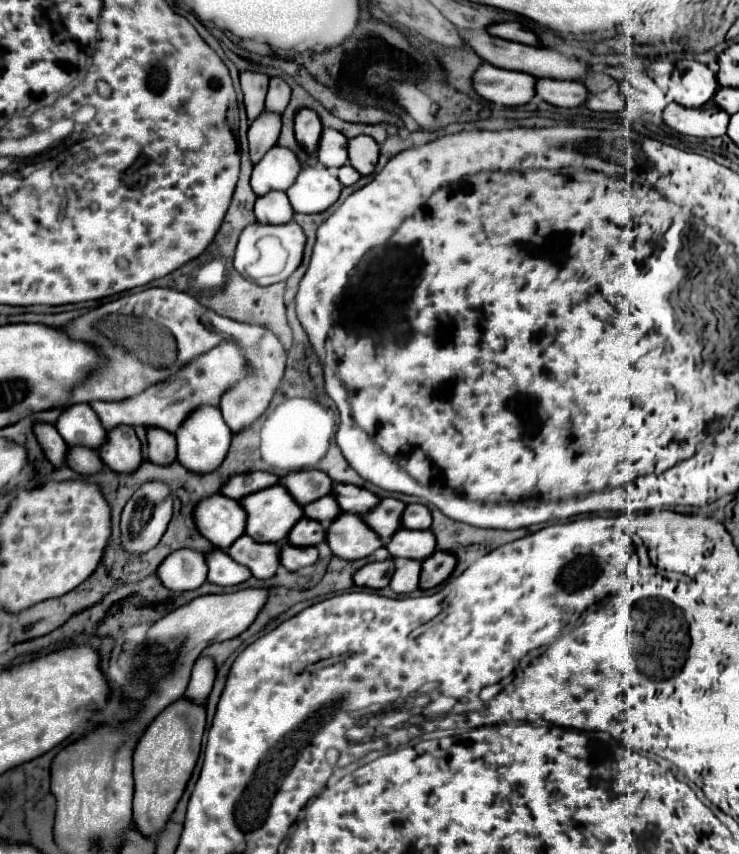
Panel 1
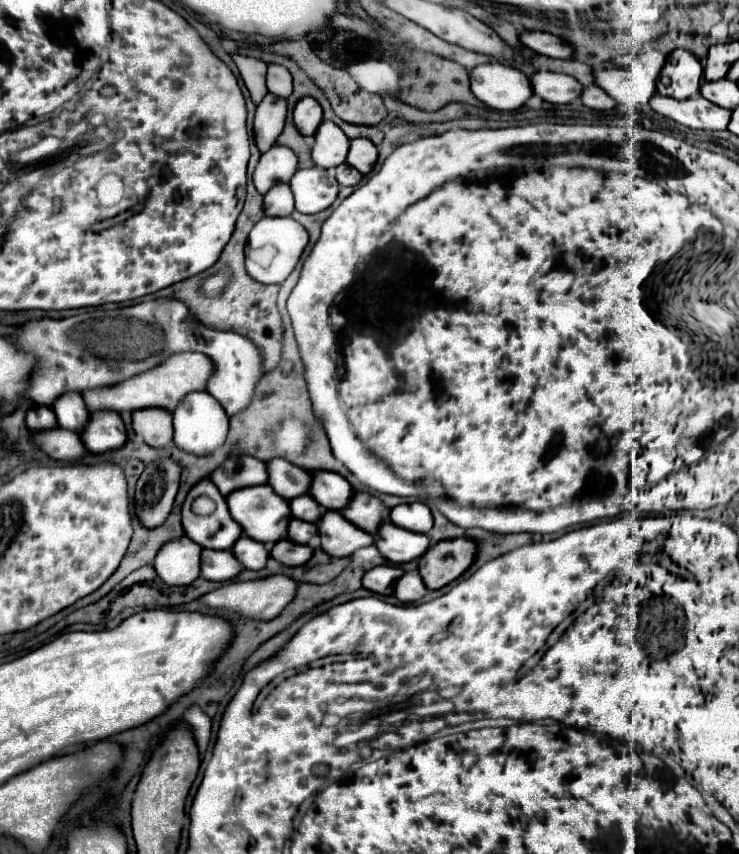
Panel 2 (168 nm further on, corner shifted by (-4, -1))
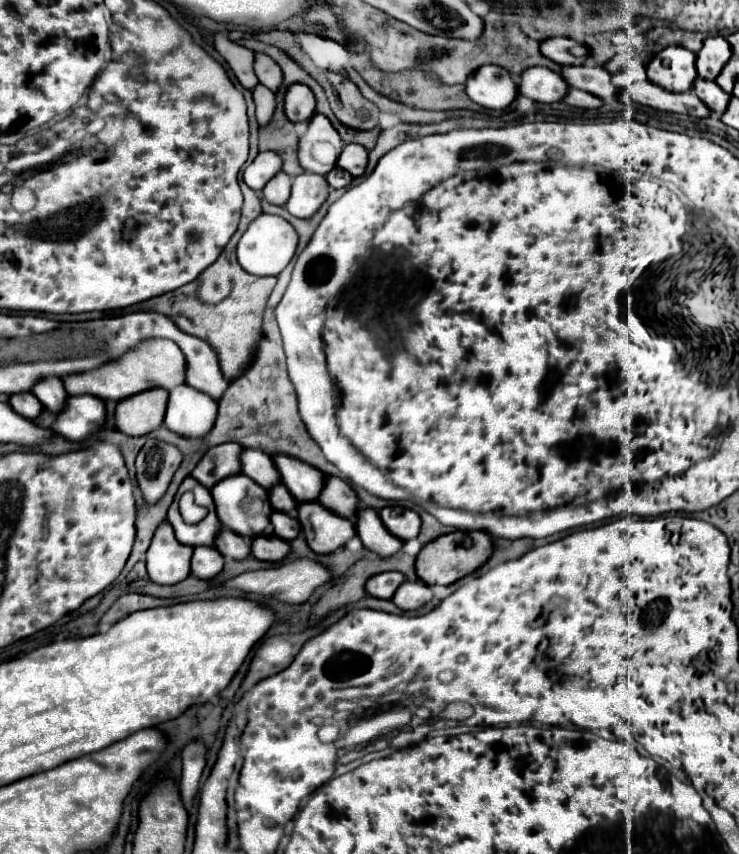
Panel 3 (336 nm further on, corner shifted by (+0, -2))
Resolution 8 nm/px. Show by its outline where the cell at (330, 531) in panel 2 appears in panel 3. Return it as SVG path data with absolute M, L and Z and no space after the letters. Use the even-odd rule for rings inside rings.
M314 501L314 503L300 503L298 505L298 521L302 523L302 531L306 535L306 541L308 541L310 549L314 553L320 553L320 555L334 553L336 549L344 547L356 535L354 523L350 519L340 519L332 511L326 511L326 507L322 507L318 501Z

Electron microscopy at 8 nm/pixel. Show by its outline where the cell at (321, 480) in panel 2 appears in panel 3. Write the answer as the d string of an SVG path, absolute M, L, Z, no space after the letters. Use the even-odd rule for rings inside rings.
M274 455L272 459L282 475L282 483L288 487L288 491L294 495L298 503L318 499L326 483L326 475L322 471L310 467L300 459L290 459L286 455Z

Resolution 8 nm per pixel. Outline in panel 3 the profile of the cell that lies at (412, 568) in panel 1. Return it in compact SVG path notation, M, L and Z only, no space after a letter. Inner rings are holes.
M404 581L392 597L392 601L402 611L416 611L430 599L432 599L432 589L420 581Z

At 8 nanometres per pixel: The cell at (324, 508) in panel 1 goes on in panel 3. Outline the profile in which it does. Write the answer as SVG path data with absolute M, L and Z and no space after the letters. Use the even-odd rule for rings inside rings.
M282 483L278 487L270 489L270 503L272 503L274 511L282 511L282 513L288 513L288 515L294 515L296 507L298 507L298 501L292 499L290 491Z

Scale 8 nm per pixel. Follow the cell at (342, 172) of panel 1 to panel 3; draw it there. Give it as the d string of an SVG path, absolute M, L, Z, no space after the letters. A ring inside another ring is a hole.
M334 167L334 169L326 175L326 179L328 179L328 183L330 183L332 189L342 189L342 187L348 187L354 177L352 177L348 171L344 171L344 169L340 169L340 167Z

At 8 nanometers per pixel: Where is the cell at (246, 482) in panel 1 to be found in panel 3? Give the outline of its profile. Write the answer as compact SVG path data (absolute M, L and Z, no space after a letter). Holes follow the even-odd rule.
M224 443L224 445L212 447L212 451L200 459L200 465L192 471L192 475L204 487L212 489L222 479L242 473L240 453L242 453L242 447L238 443Z

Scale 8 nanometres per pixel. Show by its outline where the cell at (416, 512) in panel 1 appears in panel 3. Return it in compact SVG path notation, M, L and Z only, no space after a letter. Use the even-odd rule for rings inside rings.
M384 507L380 511L380 519L386 525L386 529L396 535L402 541L414 539L420 533L422 527L422 519L414 509L392 509L392 507Z

